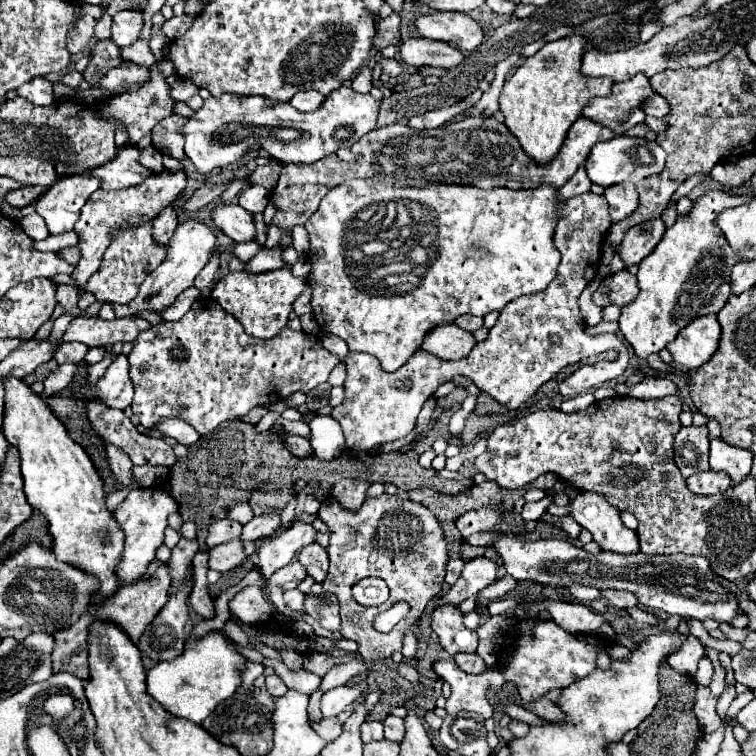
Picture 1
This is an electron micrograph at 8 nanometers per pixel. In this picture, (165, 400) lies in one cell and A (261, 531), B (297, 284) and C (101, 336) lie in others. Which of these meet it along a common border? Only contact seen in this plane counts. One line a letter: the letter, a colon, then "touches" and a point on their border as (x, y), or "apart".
A: apart
B: touches (242, 324)
C: touches (140, 332)

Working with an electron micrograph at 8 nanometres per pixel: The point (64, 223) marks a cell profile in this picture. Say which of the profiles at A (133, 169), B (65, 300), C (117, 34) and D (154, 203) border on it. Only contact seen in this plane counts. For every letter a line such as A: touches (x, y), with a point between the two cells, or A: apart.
A: touches (96, 177)
B: apart
C: apart
D: touches (82, 207)

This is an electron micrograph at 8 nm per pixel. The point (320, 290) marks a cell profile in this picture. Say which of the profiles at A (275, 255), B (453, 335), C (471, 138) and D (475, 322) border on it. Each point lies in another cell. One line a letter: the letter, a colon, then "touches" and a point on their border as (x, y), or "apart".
A: apart
B: touches (431, 329)
C: touches (400, 184)
D: touches (467, 313)

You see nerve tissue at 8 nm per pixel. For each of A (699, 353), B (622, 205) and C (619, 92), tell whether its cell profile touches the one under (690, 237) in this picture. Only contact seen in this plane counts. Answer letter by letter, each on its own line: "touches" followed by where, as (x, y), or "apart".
A: touches (689, 323)
B: apart
C: apart

